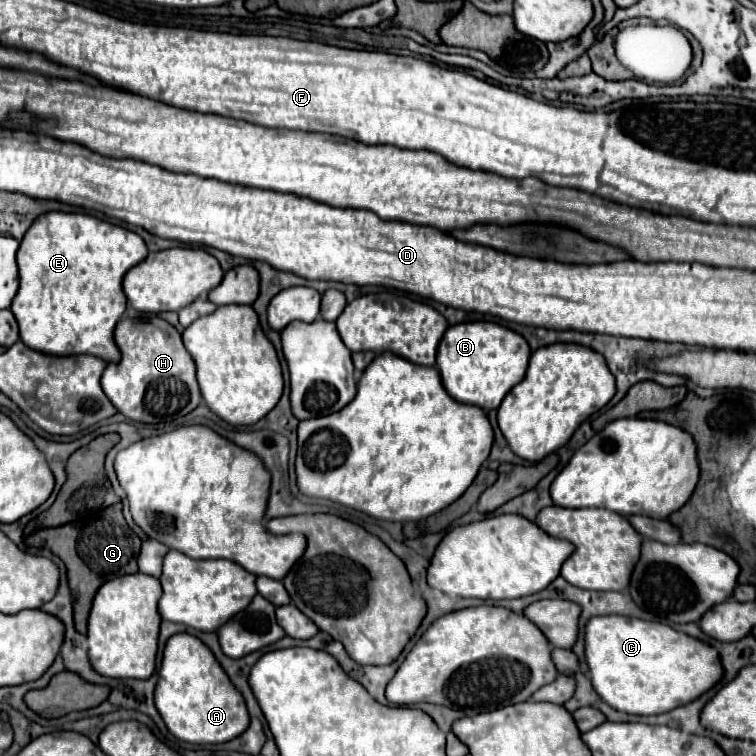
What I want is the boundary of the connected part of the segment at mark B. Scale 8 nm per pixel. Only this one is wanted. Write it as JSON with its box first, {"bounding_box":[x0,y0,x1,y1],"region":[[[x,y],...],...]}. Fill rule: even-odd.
{"bounding_box":[437,322,529,410],"region":[[[463,322],[449,326],[439,342],[437,370],[451,398],[483,410],[499,408],[505,394],[523,380],[529,364],[529,344],[517,332],[495,322]]]}

